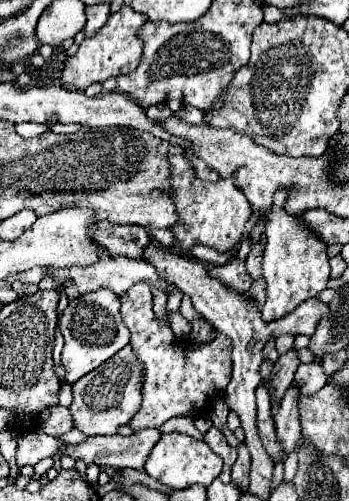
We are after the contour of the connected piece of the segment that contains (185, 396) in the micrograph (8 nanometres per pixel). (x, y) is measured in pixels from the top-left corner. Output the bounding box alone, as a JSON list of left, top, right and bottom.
[119,281,231,431]

